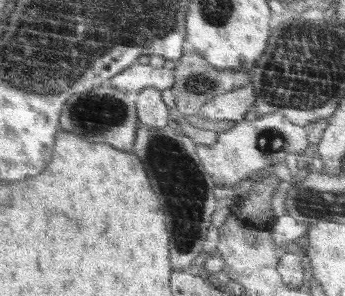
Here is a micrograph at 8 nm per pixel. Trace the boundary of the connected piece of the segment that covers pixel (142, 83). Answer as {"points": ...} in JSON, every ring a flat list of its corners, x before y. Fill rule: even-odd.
{"points":[[134,63,134,66,129,66,128,69,110,78,108,84,114,88,122,88,122,91,136,94,147,88,162,91,174,84,174,74,171,69,166,70,165,67,158,68]]}

